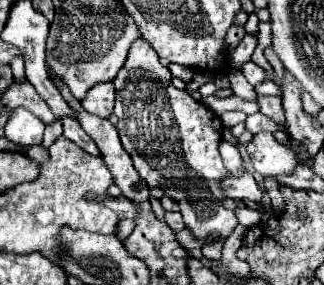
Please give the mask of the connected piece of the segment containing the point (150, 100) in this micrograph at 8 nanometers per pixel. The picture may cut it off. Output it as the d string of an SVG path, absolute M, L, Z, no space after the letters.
M144 39L134 41L124 67L114 77L118 133L122 147L134 161L138 175L148 187L160 187L178 201L180 213L196 239L212 231L230 235L238 225L234 211L222 205L222 179L230 175L219 153L222 121L200 101L194 101L188 91L180 91L170 81L170 71L159 61L156 51Z

